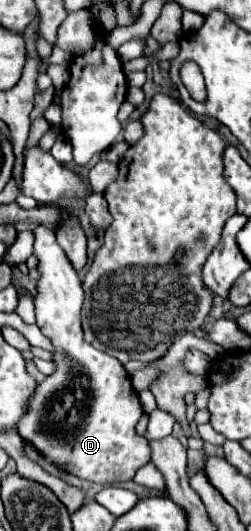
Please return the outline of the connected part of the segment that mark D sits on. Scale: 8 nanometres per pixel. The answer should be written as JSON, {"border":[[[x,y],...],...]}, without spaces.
{"border":[[[38,227],[32,233],[34,233],[34,257],[38,259],[36,269],[40,273],[38,295],[36,295],[36,323],[56,349],[54,351],[56,373],[50,375],[44,383],[38,383],[28,413],[20,421],[18,427],[20,437],[38,447],[38,451],[44,453],[48,459],[54,459],[54,463],[66,465],[70,473],[74,473],[80,479],[88,479],[102,485],[110,485],[114,481],[128,481],[142,465],[150,461],[150,445],[144,437],[136,433],[136,423],[144,413],[138,393],[134,391],[130,377],[118,359],[94,349],[82,339],[80,309],[84,303],[84,291],[78,273],[66,259],[62,247],[56,243],[54,231]]]}

